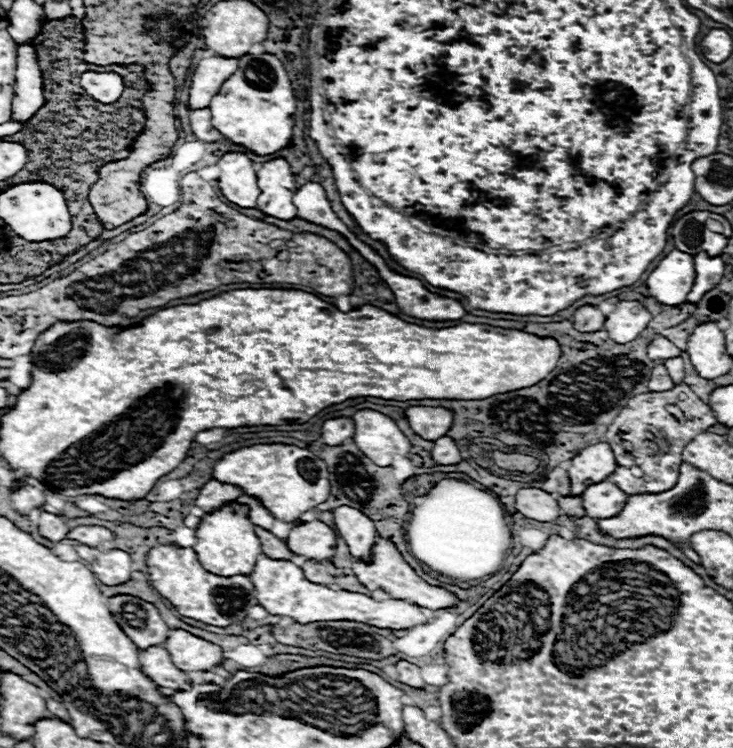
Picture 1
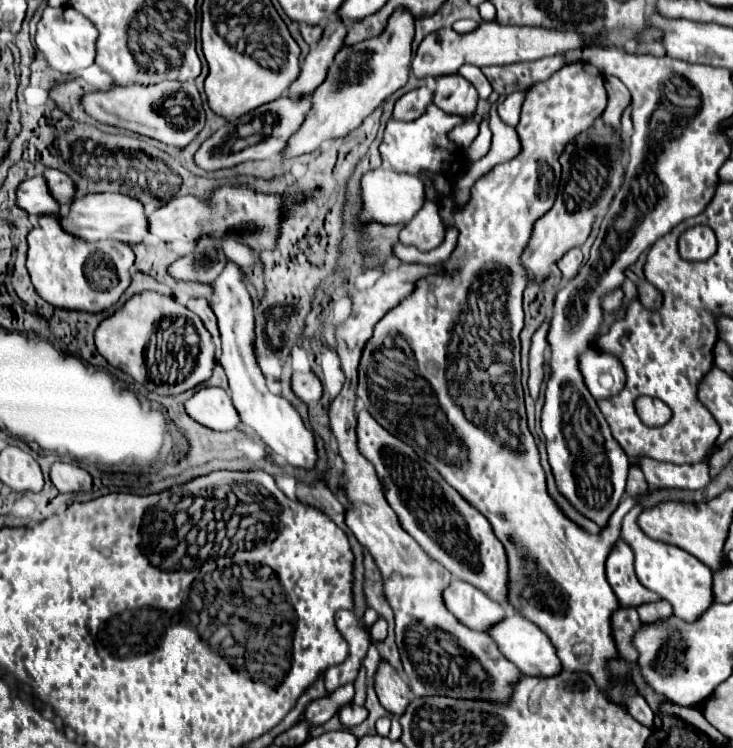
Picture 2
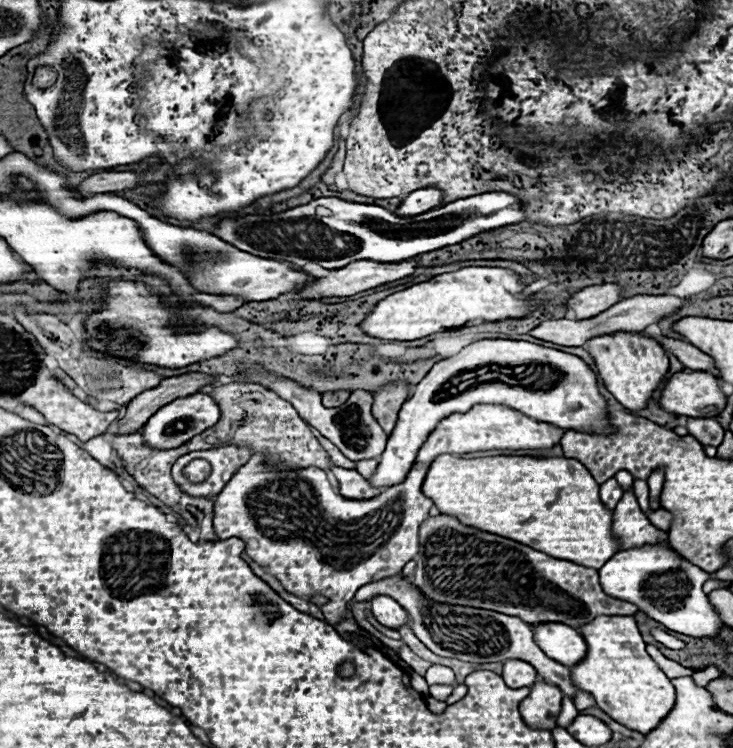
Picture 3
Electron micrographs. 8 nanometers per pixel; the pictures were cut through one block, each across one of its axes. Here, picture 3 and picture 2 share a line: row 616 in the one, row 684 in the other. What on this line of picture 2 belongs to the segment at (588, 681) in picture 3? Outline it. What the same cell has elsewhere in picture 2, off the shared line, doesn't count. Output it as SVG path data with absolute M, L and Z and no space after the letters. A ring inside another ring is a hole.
M586 62L566 64L552 78L538 82L528 90L520 122L516 126L522 146L520 154L504 164L494 166L470 188L468 202L460 206L460 220L455 220L453 194L440 200L438 206L442 224L444 228L458 230L458 244L450 258L440 264L442 274L429 275L418 280L414 292L376 324L372 338L364 346L358 366L358 398L388 432L410 444L418 456L430 462L442 474L442 478L454 490L458 490L460 496L464 496L464 500L468 500L478 512L488 518L496 538L506 546L510 566L510 602L518 612L522 612L528 620L532 620L550 636L560 654L562 666L570 672L588 672L596 680L596 684L600 684L600 688L610 694L614 704L624 706L626 712L638 722L654 728L654 712L650 710L648 702L636 692L636 686L632 682L626 682L626 678L614 676L610 682L610 674L606 672L606 662L616 658L618 652L612 638L610 620L612 612L620 608L620 602L606 580L604 564L608 552L620 538L622 518L636 504L636 498L622 500L616 512L610 516L608 526L596 536L570 522L546 492L546 478L540 466L540 454L526 426L524 396L520 386L520 332L524 328L522 292L528 282L528 270L520 264L520 256L528 246L532 224L534 220L544 216L544 212L548 212L554 204L560 180L558 156L562 154L566 142L586 130L600 116L606 124L620 126L620 116L628 102L628 88L612 76L610 104L606 108L604 76L598 72L598 68ZM460 346L462 350L458 350ZM416 414L424 416L418 418ZM446 452L458 452L458 462L446 464ZM524 590L530 590L530 596L522 596ZM581 642L591 647L587 664L578 662L572 656L572 646Z

